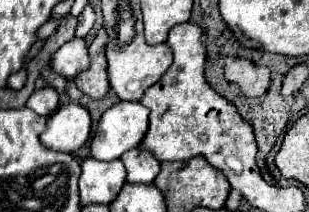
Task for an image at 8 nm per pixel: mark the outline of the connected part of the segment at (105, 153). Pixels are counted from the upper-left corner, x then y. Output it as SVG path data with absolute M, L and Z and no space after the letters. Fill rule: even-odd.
M116 103L98 121L88 157L98 161L120 159L122 153L140 145L148 129L148 109L142 103Z

